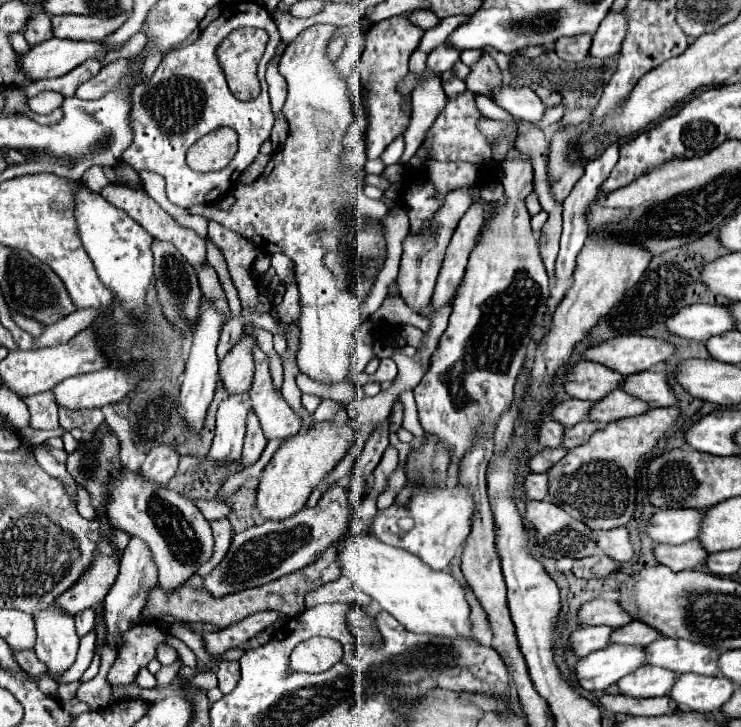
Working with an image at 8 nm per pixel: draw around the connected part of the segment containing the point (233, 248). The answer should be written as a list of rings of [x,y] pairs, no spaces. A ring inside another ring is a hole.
[[[208,222],[208,236],[226,256],[228,270],[230,270],[232,282],[238,290],[242,306],[268,312],[270,310],[270,298],[262,298],[256,290],[254,280],[250,278],[252,264],[260,252],[256,248],[256,244],[252,240],[240,236],[238,232],[224,228],[218,222]]]

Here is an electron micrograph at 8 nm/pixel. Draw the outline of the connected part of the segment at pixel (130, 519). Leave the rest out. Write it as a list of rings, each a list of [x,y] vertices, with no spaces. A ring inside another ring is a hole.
[[[120,468],[120,472],[110,478],[110,486],[112,488],[108,488],[110,494],[106,502],[110,522],[130,536],[138,536],[148,542],[158,566],[158,584],[162,588],[178,588],[196,572],[202,562],[210,560],[214,544],[212,530],[192,500],[166,486],[150,484],[142,480],[138,472],[130,472],[126,468]]]

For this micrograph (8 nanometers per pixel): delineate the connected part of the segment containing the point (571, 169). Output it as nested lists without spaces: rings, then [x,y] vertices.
[[[580,126],[576,128],[560,128],[554,132],[548,148],[548,182],[550,190],[558,204],[570,194],[570,188],[582,176],[582,164],[568,164],[570,140],[580,134]]]

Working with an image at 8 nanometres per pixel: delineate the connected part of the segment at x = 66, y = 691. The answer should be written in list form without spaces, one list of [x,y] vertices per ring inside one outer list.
[[[81,681],[67,684],[60,684],[57,692],[57,697],[61,703],[66,703],[73,699],[77,689],[80,687]]]

